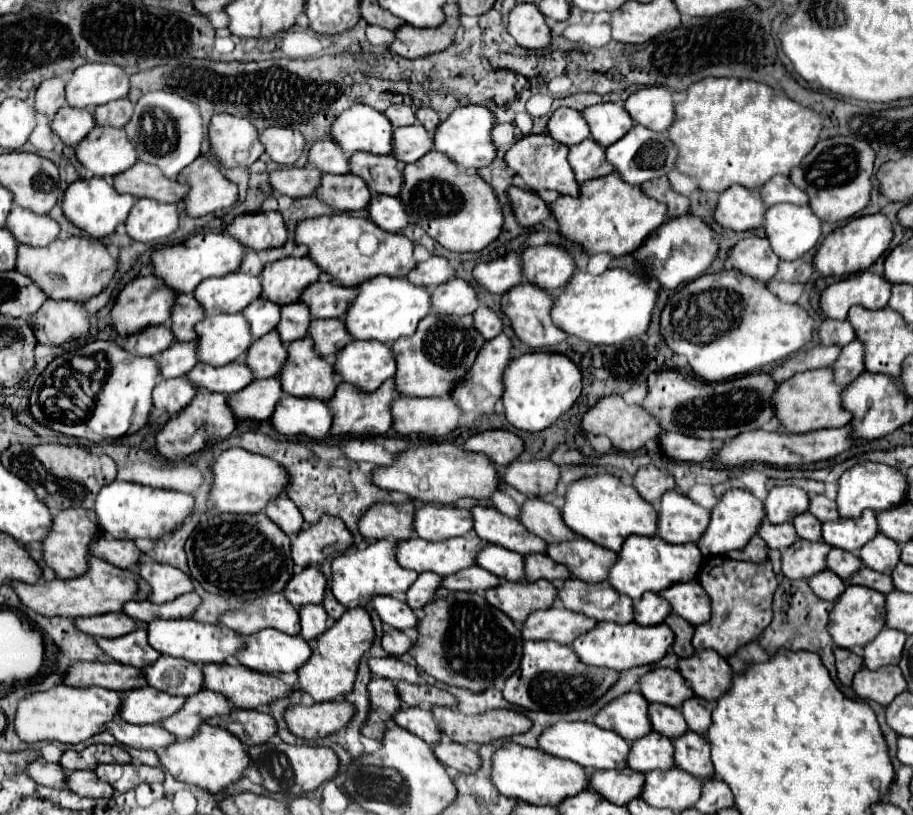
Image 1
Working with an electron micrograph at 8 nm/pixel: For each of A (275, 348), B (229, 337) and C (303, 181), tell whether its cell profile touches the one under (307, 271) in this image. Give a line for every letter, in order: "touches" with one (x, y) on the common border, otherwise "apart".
A: apart
B: apart
C: apart

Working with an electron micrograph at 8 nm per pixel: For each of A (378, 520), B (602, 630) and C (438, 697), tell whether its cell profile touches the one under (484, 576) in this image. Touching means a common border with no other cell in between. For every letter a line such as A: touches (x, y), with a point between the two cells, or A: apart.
A: apart
B: apart
C: apart

